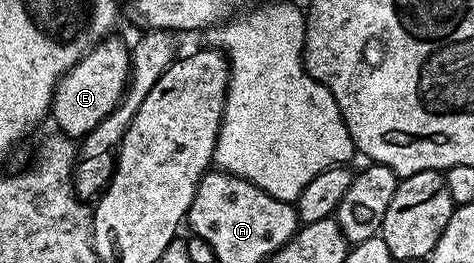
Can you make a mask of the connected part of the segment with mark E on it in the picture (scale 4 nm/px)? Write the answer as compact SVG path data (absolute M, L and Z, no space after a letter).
M117 37L102 39L97 46L92 47L80 61L69 68L61 76L61 82L57 84L51 104L51 119L58 123L60 134L70 137L84 137L90 131L97 128L97 123L103 121L121 103L121 98L125 96L126 86L131 78L131 51L128 46L117 40Z

